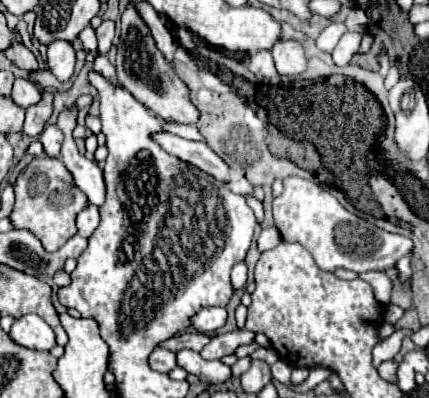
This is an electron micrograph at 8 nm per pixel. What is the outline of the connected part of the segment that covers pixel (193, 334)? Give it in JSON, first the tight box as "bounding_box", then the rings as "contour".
{"bounding_box":[161,331,209,353],"contour":[[[187,331],[187,333],[175,335],[175,337],[167,339],[167,341],[161,341],[161,347],[171,349],[173,353],[181,351],[183,347],[185,347],[185,349],[193,349],[193,351],[201,351],[207,343],[209,343],[209,337],[207,337],[207,335],[197,333],[197,331]]]}

